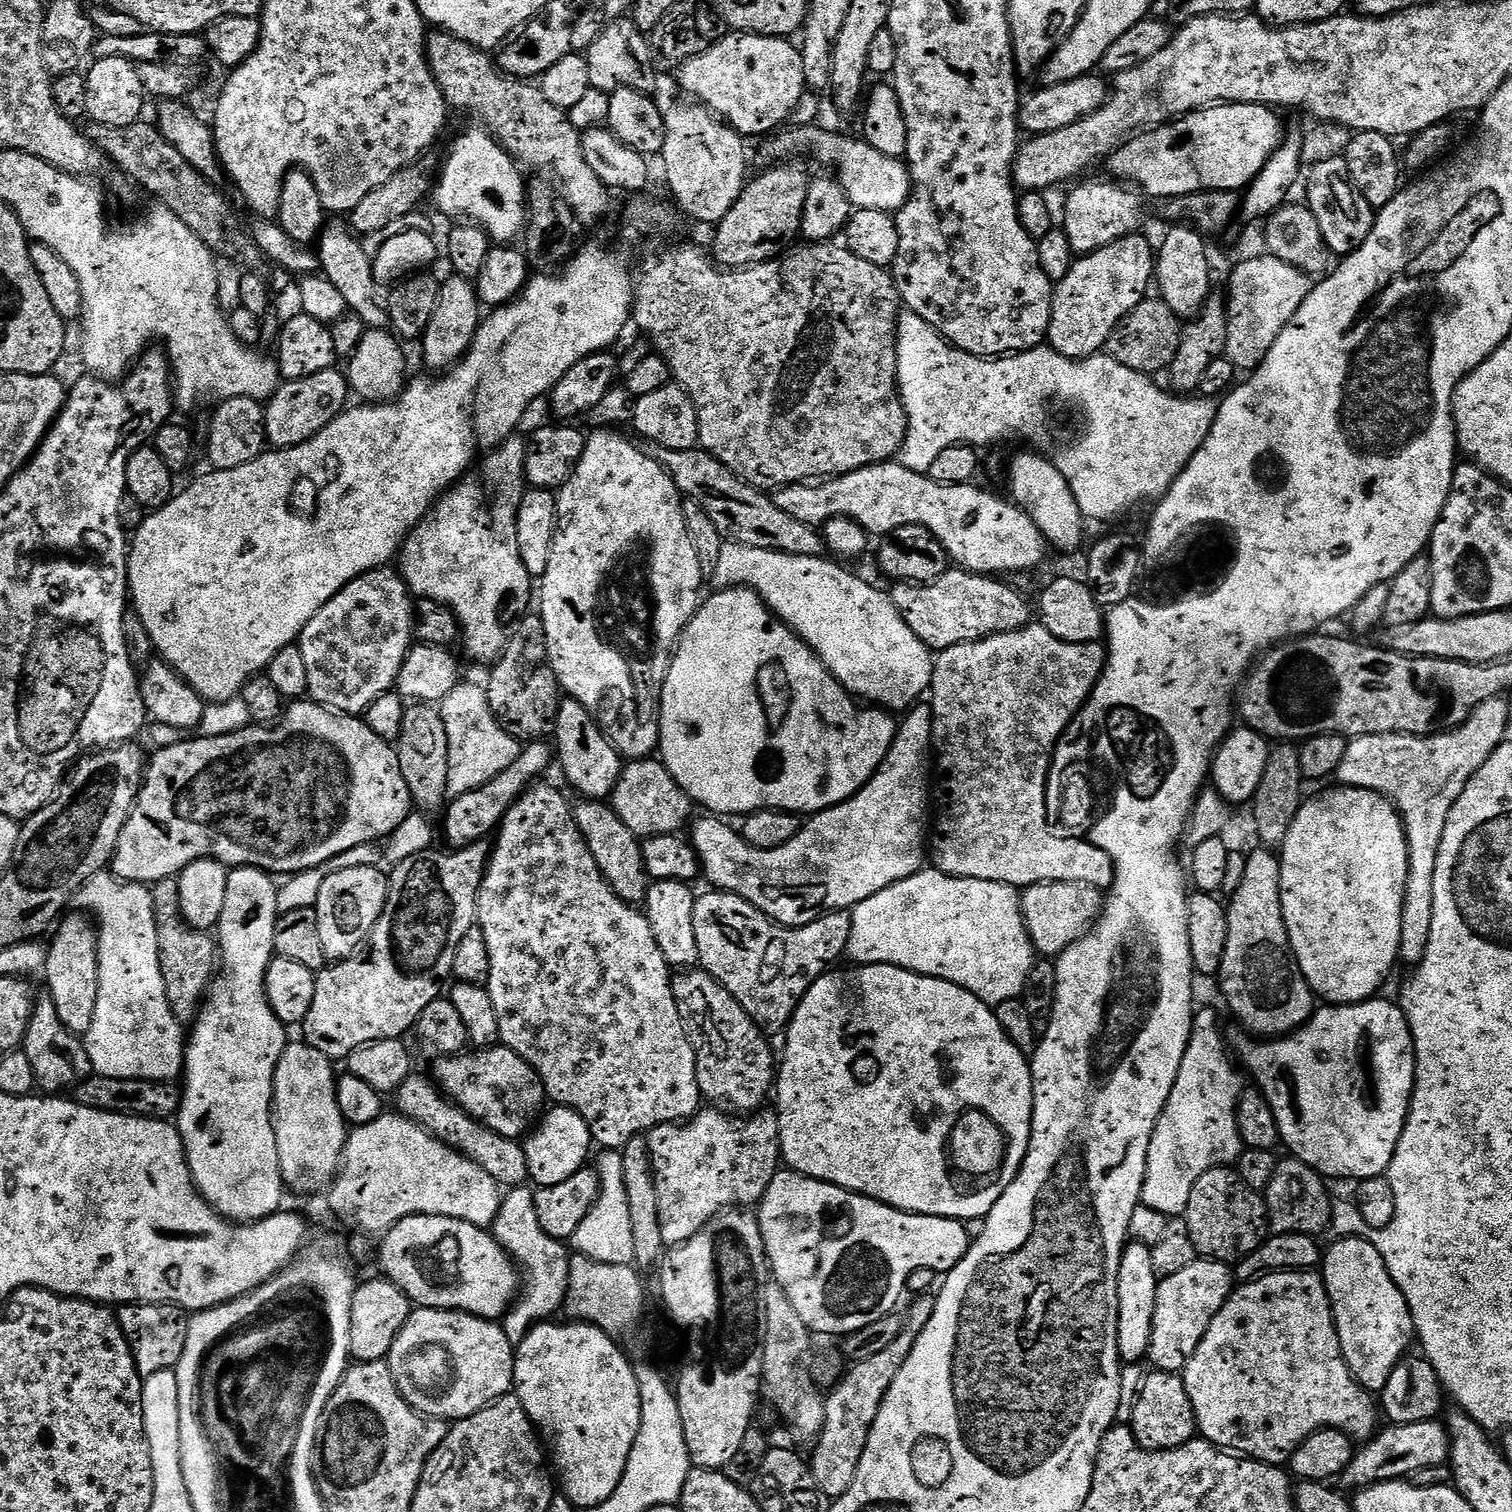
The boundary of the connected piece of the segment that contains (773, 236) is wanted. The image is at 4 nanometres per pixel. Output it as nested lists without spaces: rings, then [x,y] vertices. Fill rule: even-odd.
[[[786,162],[776,166],[776,169],[764,173],[757,180],[749,179],[730,214],[715,225],[716,241],[713,242],[712,248],[710,247],[710,252],[721,269],[739,270],[750,268],[754,264],[765,264],[768,260],[783,257],[793,247],[792,239],[800,236],[800,219],[806,206],[810,175],[808,176],[807,170],[802,165],[792,163],[796,162]]]

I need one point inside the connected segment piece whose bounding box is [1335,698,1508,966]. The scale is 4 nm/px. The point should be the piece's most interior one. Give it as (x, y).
(1422, 776)

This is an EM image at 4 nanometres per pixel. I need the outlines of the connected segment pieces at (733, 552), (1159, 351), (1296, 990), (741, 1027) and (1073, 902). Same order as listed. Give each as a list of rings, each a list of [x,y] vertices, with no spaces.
[[[725,543],[714,583],[720,590],[749,588],[756,592],[772,615],[824,663],[849,694],[889,713],[903,713],[931,689],[934,653],[902,622],[887,591],[879,592],[843,567],[847,568],[824,556],[787,556]]]
[[[1145,298],[1115,328],[1106,348],[1114,359],[1122,362],[1122,366],[1126,366],[1130,370],[1145,374],[1153,374],[1152,372],[1167,373],[1178,354],[1181,335],[1182,321],[1180,317],[1174,314],[1174,310],[1170,310],[1170,306],[1166,306],[1166,302],[1162,299]]]
[[[1259,850],[1247,853],[1246,874],[1242,874],[1242,883],[1227,901],[1228,937],[1226,954],[1222,958],[1218,983],[1224,991],[1224,1000],[1236,1020],[1245,1028],[1245,1033],[1256,1038],[1279,1038],[1291,1036],[1310,1019],[1318,1000],[1308,984],[1308,979],[1296,965],[1292,947],[1288,941],[1286,922],[1282,914],[1280,901],[1280,858],[1275,851]]]
[[[684,970],[673,975],[672,993],[678,1006],[678,1014],[692,1048],[696,1052],[696,1081],[701,1097],[711,1107],[729,1114],[755,1114],[765,1107],[764,1099],[769,1099],[778,1075],[777,1057],[772,1057],[769,1037],[742,1010],[742,1006],[712,976],[703,970]]]
[[[1074,882],[1035,884],[1023,889],[1020,905],[1033,949],[1041,957],[1059,958],[1071,944],[1092,931],[1092,925],[1096,923],[1102,907],[1102,892],[1089,884]]]

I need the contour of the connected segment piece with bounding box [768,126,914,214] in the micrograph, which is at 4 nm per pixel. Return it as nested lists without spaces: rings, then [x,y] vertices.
[[[820,126],[795,127],[791,131],[781,131],[775,137],[777,140],[768,148],[769,154],[776,159],[776,162],[784,162],[795,157],[792,156],[795,152],[813,152],[818,163],[836,164],[835,179],[843,186],[853,209],[878,210],[895,214],[912,196],[914,191],[912,176],[903,159],[878,154],[878,150],[874,150],[862,138],[851,140],[848,136],[835,136],[832,132],[823,132]]]

